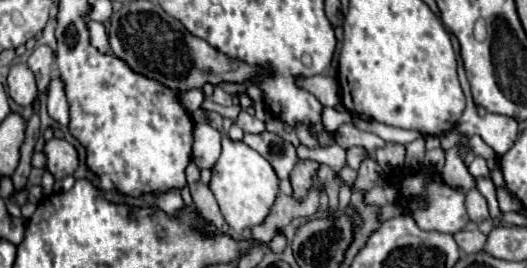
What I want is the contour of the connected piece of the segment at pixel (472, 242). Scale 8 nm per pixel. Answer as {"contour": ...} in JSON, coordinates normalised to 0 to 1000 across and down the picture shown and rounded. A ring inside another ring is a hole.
{"contour":[[[879,858],[867,866],[860,888],[875,940],[909,940],[920,918],[920,881],[909,858]]]}

